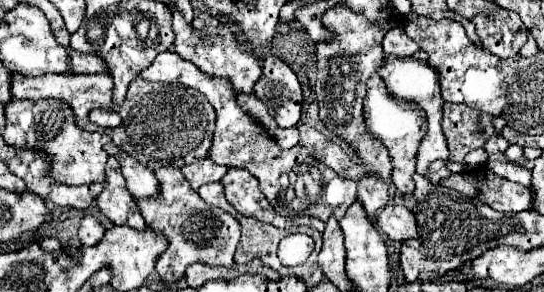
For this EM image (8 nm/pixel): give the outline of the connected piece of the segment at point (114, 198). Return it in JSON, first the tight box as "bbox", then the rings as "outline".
{"bbox":[96,157,146,231],"outline":[[[110,157],[106,163],[106,189],[98,195],[96,203],[98,209],[114,223],[114,225],[128,225],[132,229],[144,231],[146,223],[138,211],[138,205],[120,173],[120,165],[116,157]]]}

